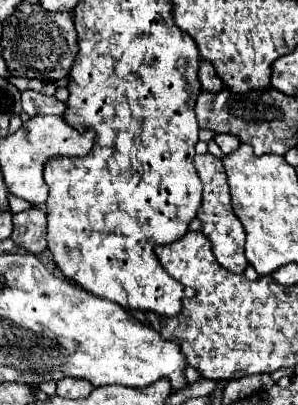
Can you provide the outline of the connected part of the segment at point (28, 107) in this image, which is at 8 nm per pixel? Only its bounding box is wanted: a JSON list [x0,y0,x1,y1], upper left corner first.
[21,91,67,117]

